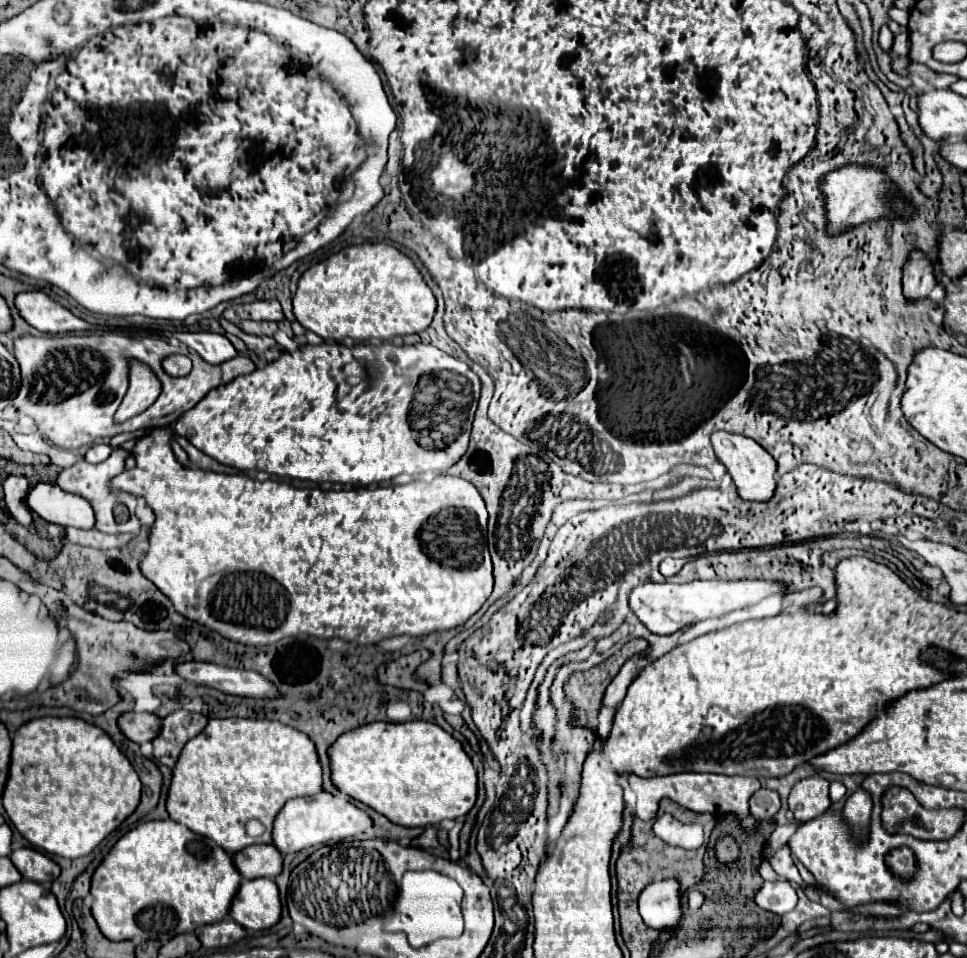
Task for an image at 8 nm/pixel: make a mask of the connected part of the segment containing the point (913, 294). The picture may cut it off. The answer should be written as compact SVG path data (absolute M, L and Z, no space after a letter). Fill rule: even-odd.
M912 252L904 268L904 298L910 302L924 300L936 286L932 266L922 252Z

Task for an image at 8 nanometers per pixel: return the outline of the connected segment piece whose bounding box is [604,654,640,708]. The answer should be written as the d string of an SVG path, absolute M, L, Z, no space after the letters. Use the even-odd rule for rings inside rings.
M640 654L634 656L634 658L630 658L630 660L622 666L622 670L618 672L618 676L610 682L610 686L606 688L604 706L612 706L612 708L616 708L618 702L622 702L622 698L624 698L624 694L626 694L626 688L628 688L630 682L632 682L632 670L634 670L638 658L640 658Z

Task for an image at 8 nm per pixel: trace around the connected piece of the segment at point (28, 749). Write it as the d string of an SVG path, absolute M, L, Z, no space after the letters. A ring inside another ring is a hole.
M36 718L26 722L14 736L10 776L4 788L2 804L18 832L38 850L64 858L80 858L90 854L114 828L120 826L138 806L142 782L118 750L112 738L98 726L80 718Z

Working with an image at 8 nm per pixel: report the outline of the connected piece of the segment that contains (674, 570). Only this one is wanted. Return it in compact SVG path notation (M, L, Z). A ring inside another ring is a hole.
M666 558L662 564L660 564L660 572L664 574L664 576L674 576L674 574L678 574L680 572L680 568L682 568L682 564L686 564L686 560L676 560L676 558Z

